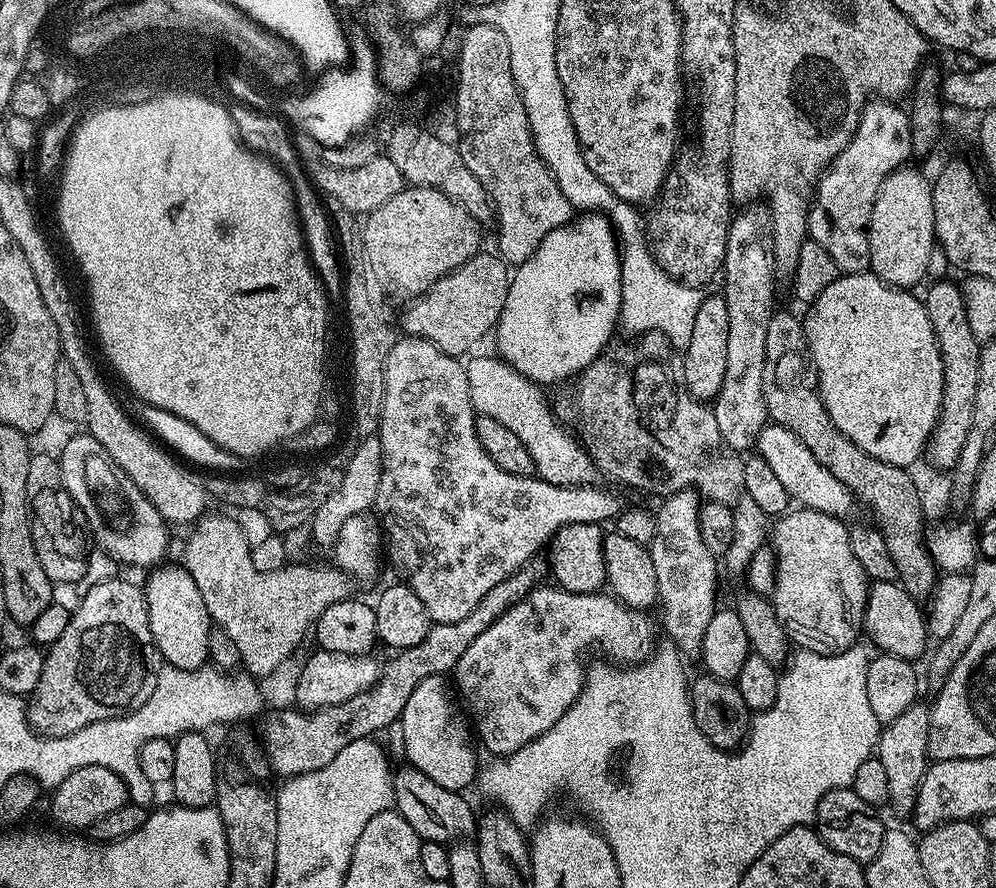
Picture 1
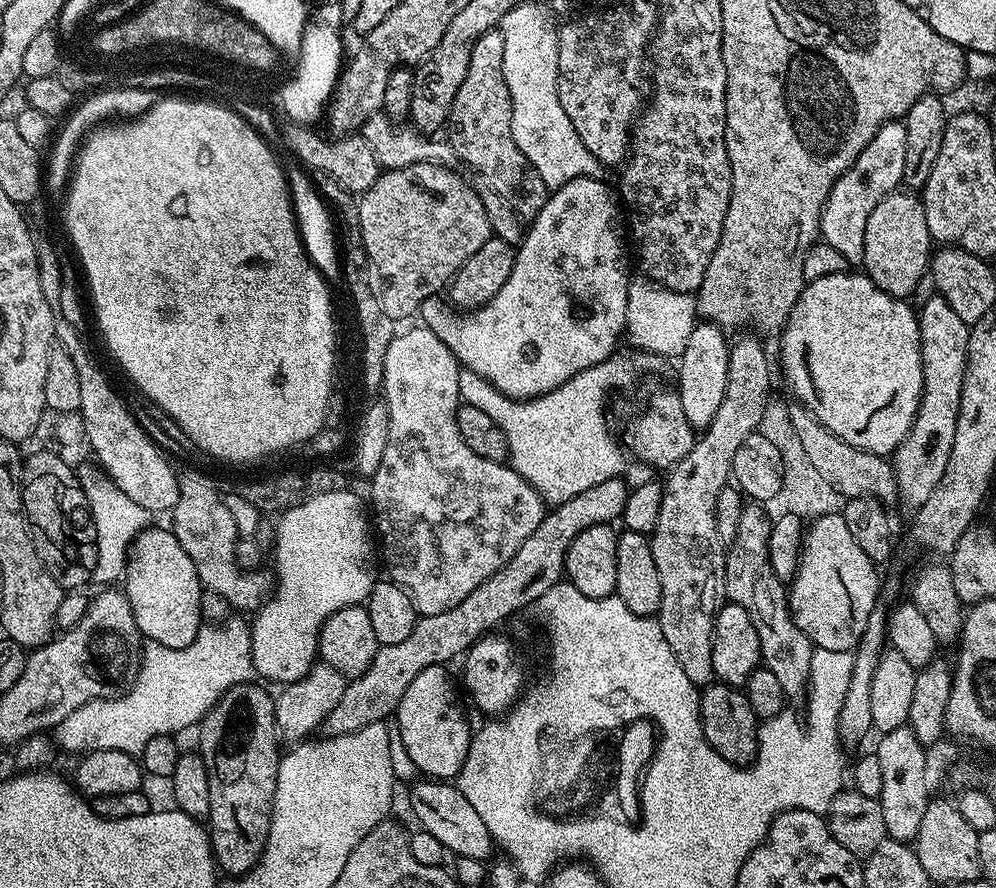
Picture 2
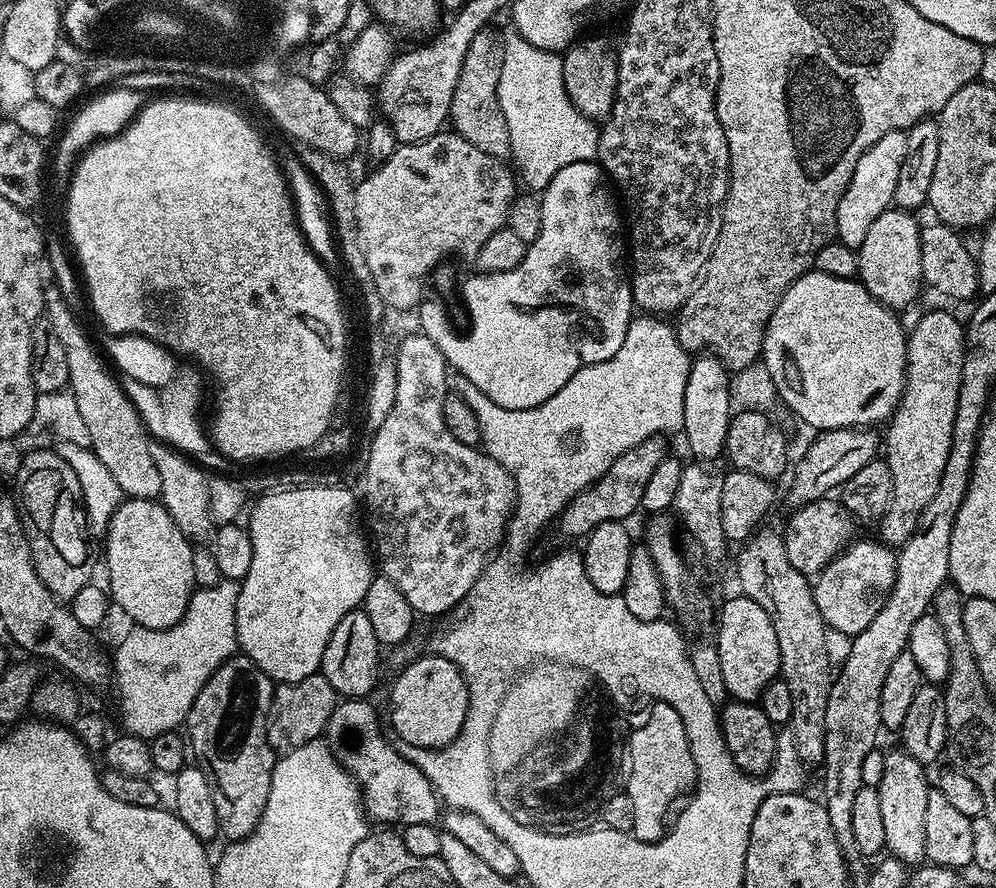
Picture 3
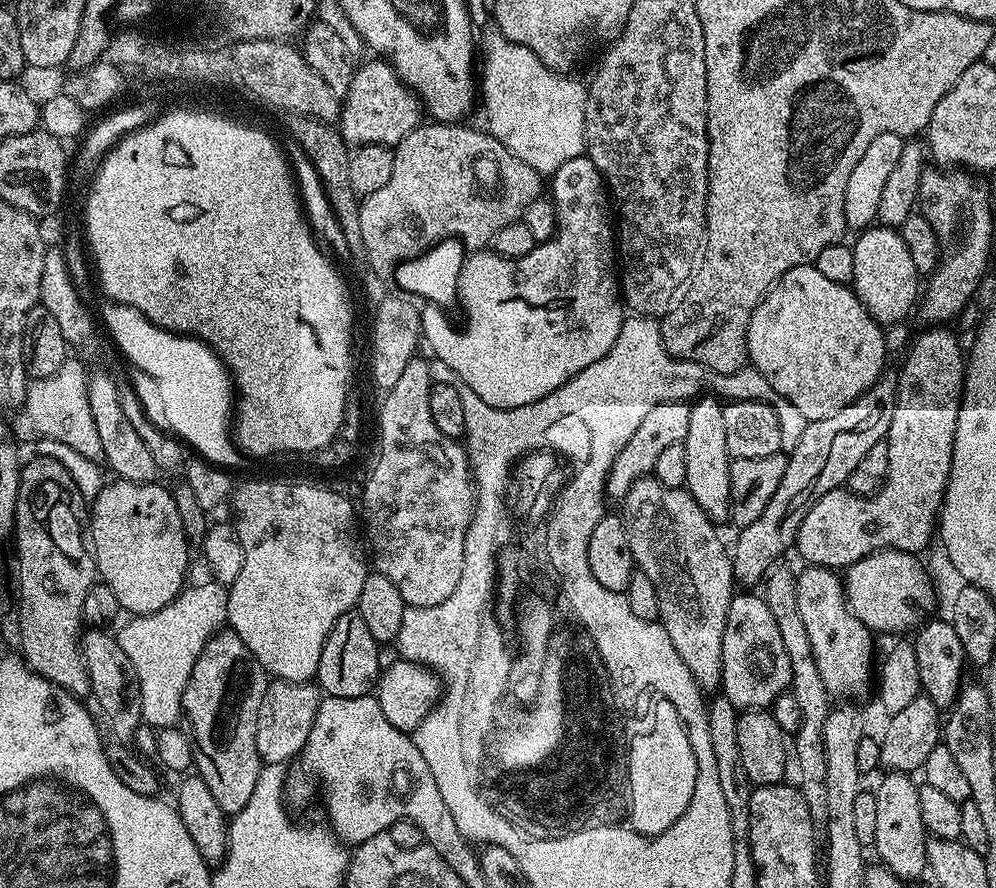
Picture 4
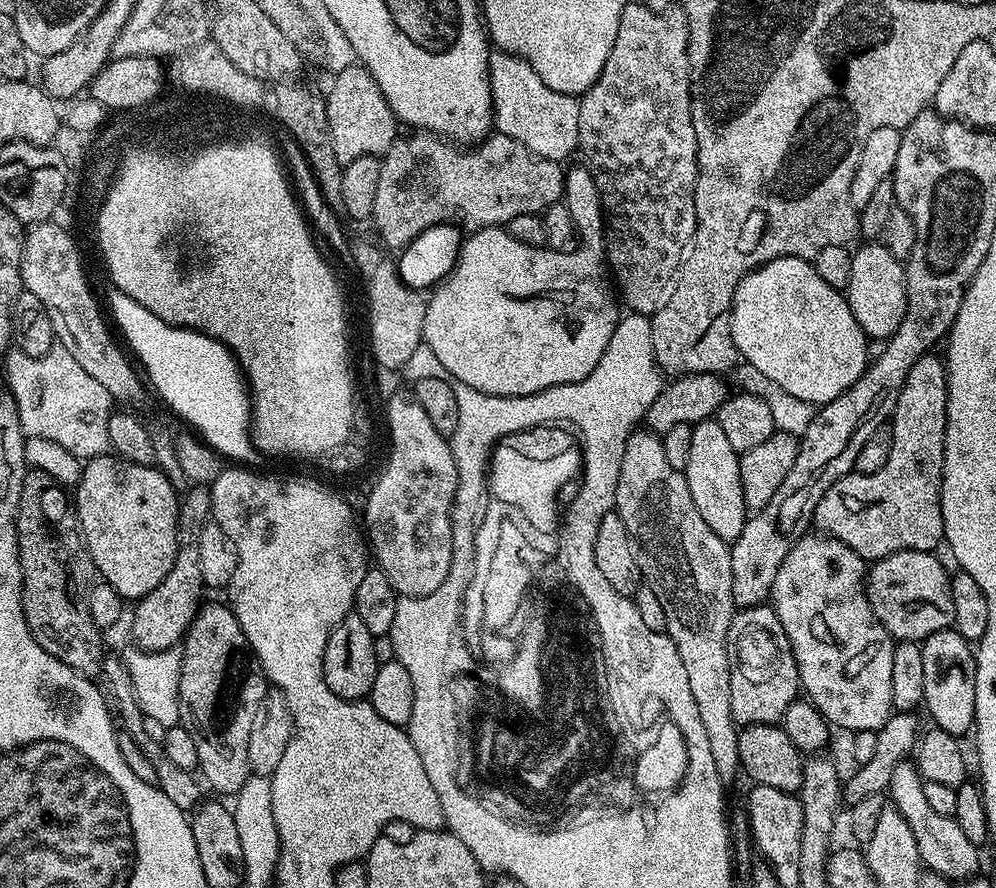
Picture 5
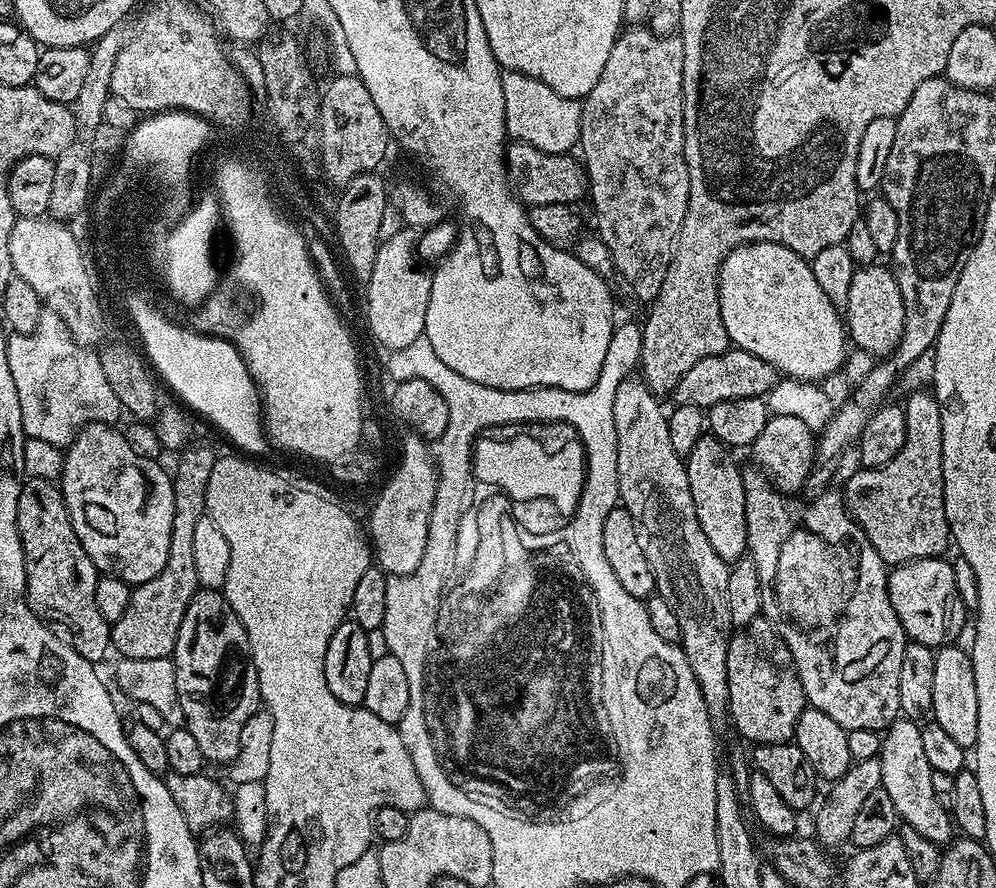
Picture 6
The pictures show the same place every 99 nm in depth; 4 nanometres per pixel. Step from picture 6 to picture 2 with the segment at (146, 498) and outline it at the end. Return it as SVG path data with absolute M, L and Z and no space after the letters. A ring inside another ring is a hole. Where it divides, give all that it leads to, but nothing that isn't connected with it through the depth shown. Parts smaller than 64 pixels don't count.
M149 526L139 532L128 549L122 591L130 602L130 610L134 610L134 622L141 637L171 648L190 646L202 623L198 570L194 570L190 554L182 550L182 542L178 542L176 535L167 527L156 527Z

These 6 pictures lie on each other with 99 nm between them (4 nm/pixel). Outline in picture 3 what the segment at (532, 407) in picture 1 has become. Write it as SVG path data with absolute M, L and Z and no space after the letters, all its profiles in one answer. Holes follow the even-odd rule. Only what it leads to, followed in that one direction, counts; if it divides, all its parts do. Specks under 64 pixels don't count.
M652 314L637 315L630 322L630 326L626 330L626 342L622 342L622 346L618 350L618 354L614 354L614 358L610 358L606 362L591 364L582 370L578 370L578 374L574 374L574 378L570 378L570 382L566 382L566 386L562 386L562 390L558 390L558 394L554 394L554 398L546 398L546 402L542 402L530 410L506 410L502 406L498 406L498 402L490 402L490 398L486 398L486 394L482 394L482 390L478 390L478 386L474 386L474 382L470 382L470 378L466 378L458 371L449 371L449 389L451 389L455 395L461 396L466 402L466 406L470 406L470 410L474 410L474 414L478 418L483 451L487 452L490 458L494 458L499 462L509 475L512 476L513 483L516 484L514 512L517 517L519 515L552 516L552 518L559 517L563 508L565 508L565 506L568 505L568 503L580 493L580 491L582 491L582 489L593 484L595 480L608 469L610 462L614 462L614 458L618 458L626 450L638 446L643 440L653 434L664 434L667 433L667 428L679 429L681 425L683 425L684 391L686 390L686 378L690 374L690 366L692 365L693 357L678 342L675 327L673 327L671 323L666 324L662 320L665 319L657 318ZM569 429L577 431L574 437L570 437Z

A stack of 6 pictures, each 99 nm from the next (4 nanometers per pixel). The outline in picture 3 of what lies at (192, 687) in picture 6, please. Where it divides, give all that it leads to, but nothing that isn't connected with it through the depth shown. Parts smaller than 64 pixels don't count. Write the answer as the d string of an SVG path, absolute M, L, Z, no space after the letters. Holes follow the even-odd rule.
M237 654L231 656L202 686L194 706L186 721L186 743L195 763L204 771L214 794L214 806L218 810L220 836L225 841L245 840L258 826L262 810L266 810L266 798L270 798L270 778L274 774L278 754L268 741L268 715L272 705L274 681L260 669L249 656Z

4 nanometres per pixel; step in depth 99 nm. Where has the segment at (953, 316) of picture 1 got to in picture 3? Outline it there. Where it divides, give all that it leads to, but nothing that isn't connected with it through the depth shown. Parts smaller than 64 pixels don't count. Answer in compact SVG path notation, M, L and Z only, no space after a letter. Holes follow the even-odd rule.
M928 312L924 317L917 319L912 325L911 332L907 333L908 345L906 346L906 370L904 371L904 393L898 402L895 412L892 414L891 420L887 421L888 437L883 437L882 448L886 453L886 459L890 466L890 474L894 474L894 490L890 498L890 506L885 510L884 515L879 517L880 524L879 539L889 546L899 546L905 544L910 538L910 534L914 534L914 526L918 526L918 518L922 514L922 510L926 510L926 506L930 506L930 498L934 498L934 494L938 490L938 481L942 478L942 469L946 466L946 458L950 458L950 442L954 434L954 414L958 414L958 390L962 382L962 362L964 361L964 330L965 325L960 324L948 312Z

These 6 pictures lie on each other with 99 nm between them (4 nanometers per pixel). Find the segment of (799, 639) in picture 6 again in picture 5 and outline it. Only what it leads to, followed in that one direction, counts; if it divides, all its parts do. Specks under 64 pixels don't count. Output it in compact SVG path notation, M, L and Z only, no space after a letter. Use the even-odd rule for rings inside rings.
M805 534L792 547L790 554L786 554L786 558L782 562L782 566L778 566L778 574L774 574L774 584L772 586L772 595L770 597L770 607L778 614L778 622L782 622L782 630L786 630L788 641L792 647L792 653L796 659L798 666L798 674L800 675L800 686L803 695L812 701L814 707L824 715L829 725L845 728L848 734L861 732L862 730L870 730L877 733L880 727L891 718L894 714L892 706L892 671L894 671L894 643L891 634L882 626L882 622L878 620L874 614L874 610L868 601L868 593L866 591L866 562L854 550L850 550L850 546L846 546L841 540L827 534Z

